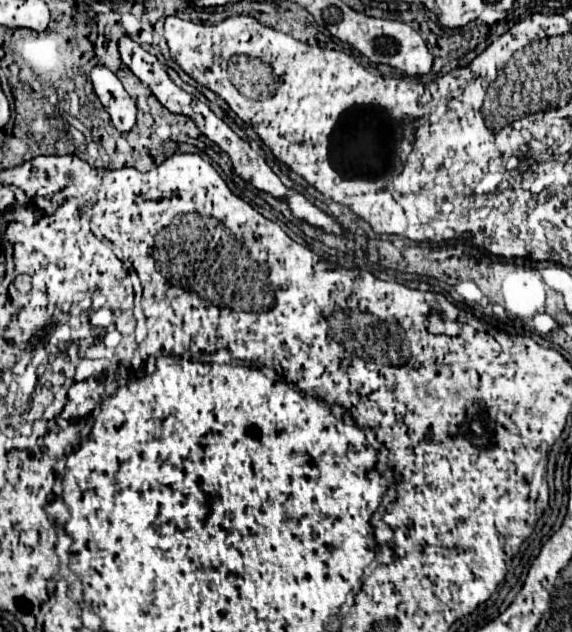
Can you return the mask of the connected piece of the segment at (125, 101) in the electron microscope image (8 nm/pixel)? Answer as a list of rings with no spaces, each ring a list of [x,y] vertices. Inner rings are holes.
[[[95,66],[91,70],[91,82],[95,88],[95,94],[99,96],[101,104],[111,116],[111,122],[117,130],[129,132],[135,126],[135,102],[129,98],[127,90],[123,88],[121,80],[105,66]]]

